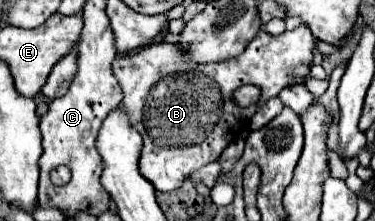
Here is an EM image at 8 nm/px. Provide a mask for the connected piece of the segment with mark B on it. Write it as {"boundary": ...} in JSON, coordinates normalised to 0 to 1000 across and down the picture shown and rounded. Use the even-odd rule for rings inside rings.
{"boundary":[[[800,113],[795,131],[757,140],[741,167],[693,131],[645,249],[592,285],[507,285],[469,204],[443,186],[309,258],[299,330],[331,421],[325,484],[384,629],[368,738],[373,783],[411,837],[416,864],[443,873],[475,855],[496,801],[539,765],[549,738],[576,729],[635,620],[645,566],[656,584],[667,529],[715,448],[741,439],[752,403],[784,376],[816,367],[837,231],[837,158],[816,113]],[[656,376],[688,385],[696,434],[680,475],[645,493],[619,457],[619,412]]]}

